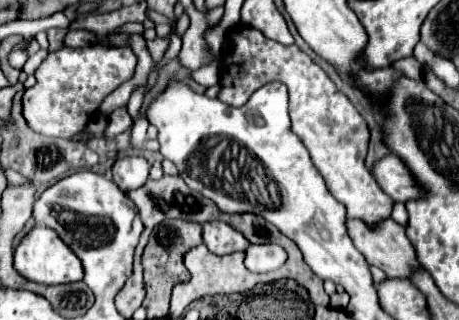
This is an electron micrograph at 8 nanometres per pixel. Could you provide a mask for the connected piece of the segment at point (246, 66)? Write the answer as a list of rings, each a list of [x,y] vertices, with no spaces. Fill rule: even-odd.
[[[237,25],[229,31],[227,51],[221,57],[219,99],[231,107],[245,105],[247,99],[271,81],[281,81],[289,89],[291,131],[307,147],[317,171],[327,183],[331,195],[347,207],[349,219],[361,219],[375,227],[391,217],[395,201],[377,185],[375,177],[365,165],[369,149],[369,127],[361,113],[353,107],[327,73],[297,45],[285,47],[267,39],[259,29],[249,25]],[[235,85],[239,91],[235,91]]]

